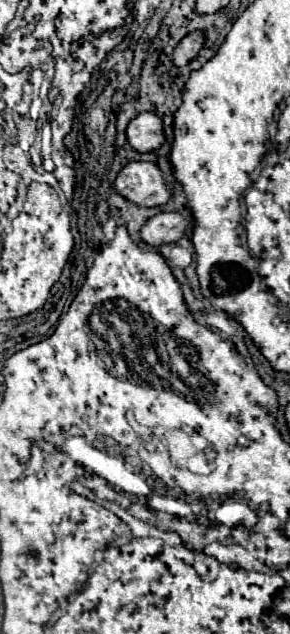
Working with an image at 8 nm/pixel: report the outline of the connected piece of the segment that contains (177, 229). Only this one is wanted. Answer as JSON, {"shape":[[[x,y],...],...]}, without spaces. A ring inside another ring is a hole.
{"shape":[[[161,212],[147,220],[141,230],[141,238],[151,246],[171,244],[183,238],[187,230],[187,218],[179,212]]]}

